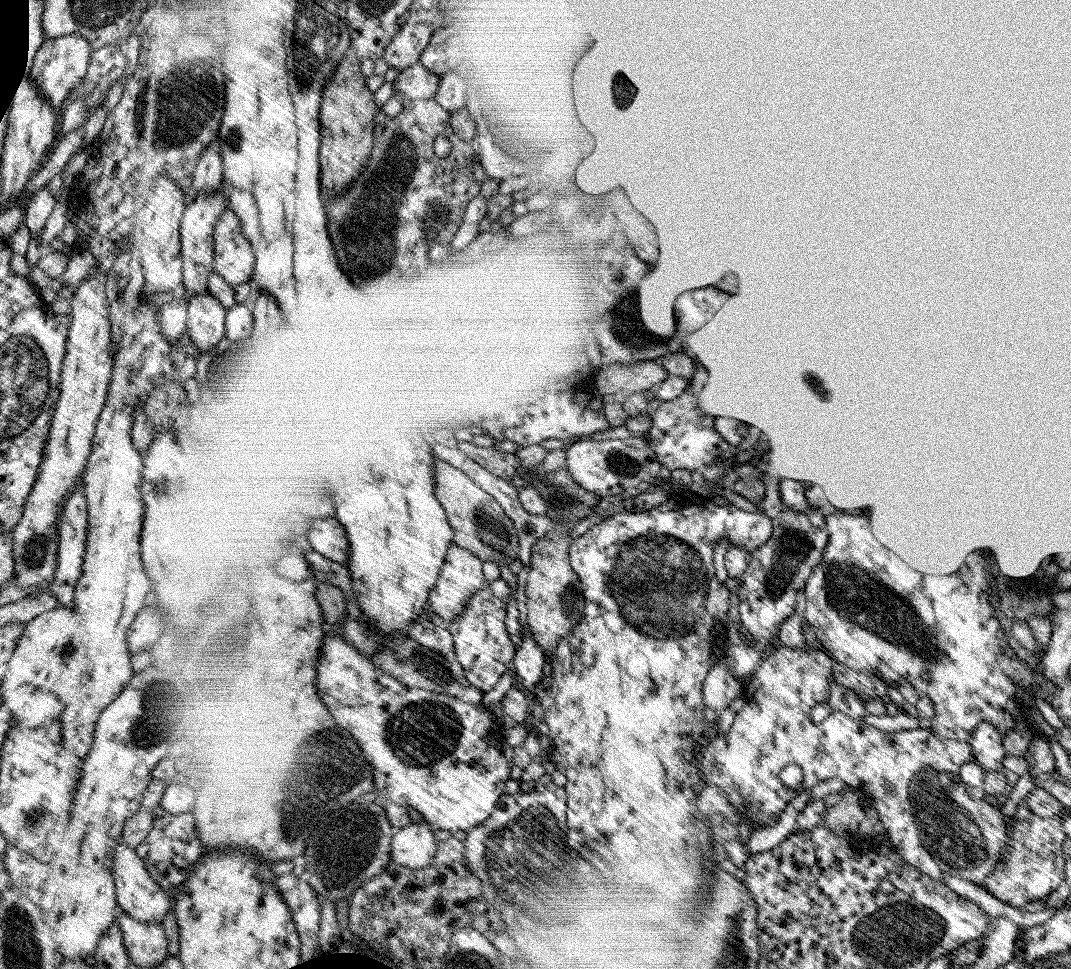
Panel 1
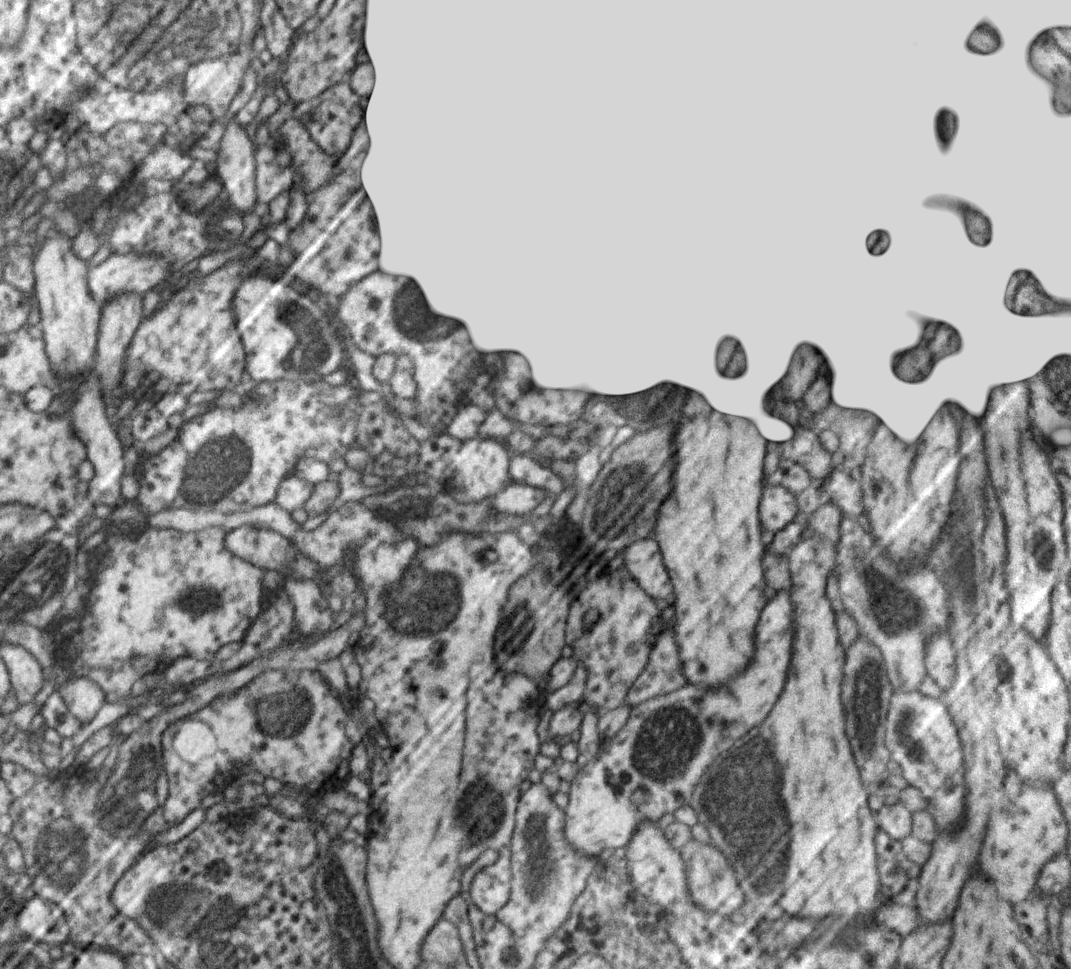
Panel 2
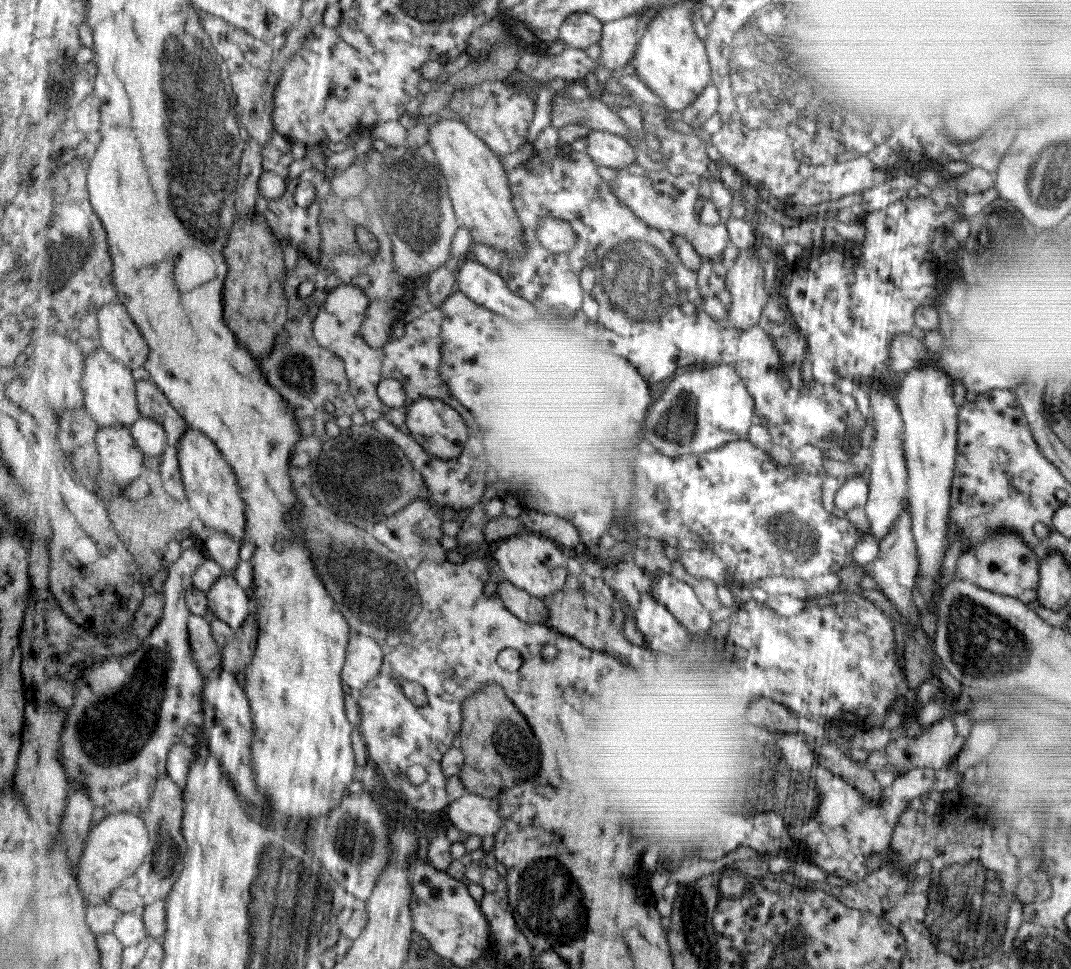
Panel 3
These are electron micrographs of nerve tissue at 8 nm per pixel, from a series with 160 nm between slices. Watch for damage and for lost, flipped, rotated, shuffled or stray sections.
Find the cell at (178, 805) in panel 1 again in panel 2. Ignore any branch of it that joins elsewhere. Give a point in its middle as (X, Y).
(895, 821)

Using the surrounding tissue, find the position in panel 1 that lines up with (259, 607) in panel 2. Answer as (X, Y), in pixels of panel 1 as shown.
(800, 602)

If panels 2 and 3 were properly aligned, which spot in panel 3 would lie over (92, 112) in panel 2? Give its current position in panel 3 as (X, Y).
(896, 174)

